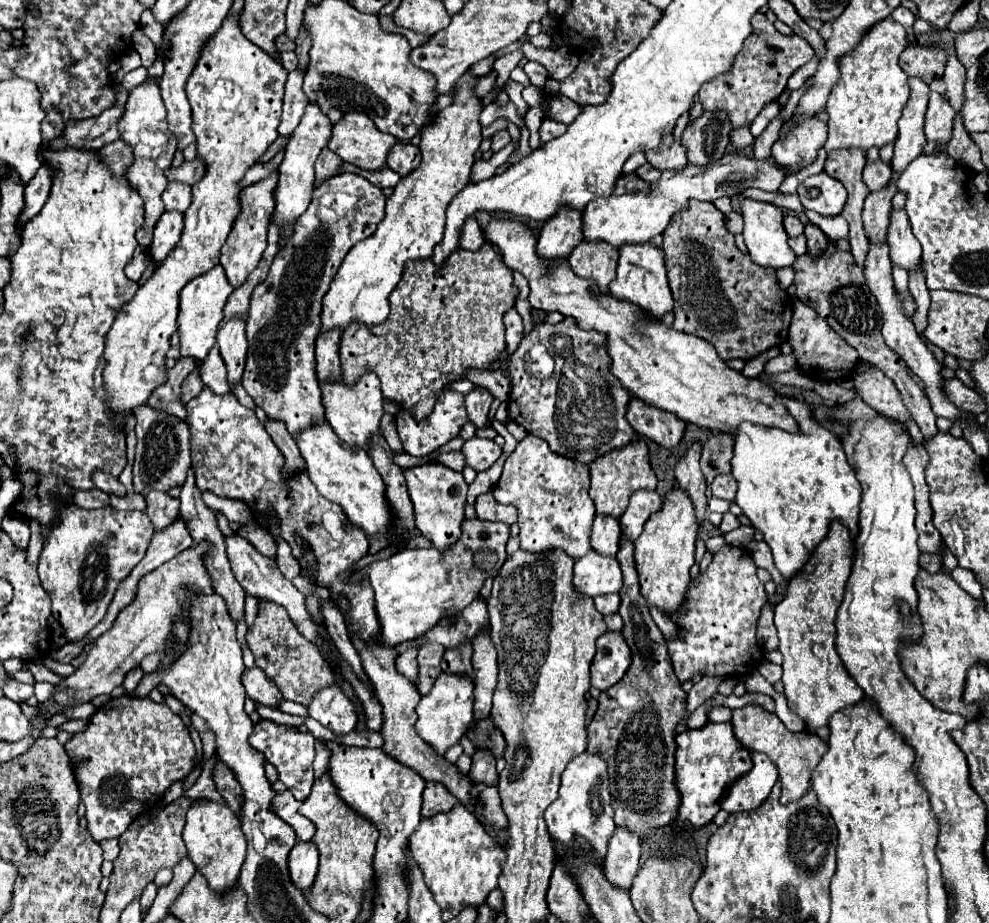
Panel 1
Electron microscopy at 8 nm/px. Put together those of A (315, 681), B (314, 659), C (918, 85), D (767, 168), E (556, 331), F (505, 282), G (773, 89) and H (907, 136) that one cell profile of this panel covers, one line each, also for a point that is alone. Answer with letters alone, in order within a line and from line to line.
A B
C H
D
E
F
G

